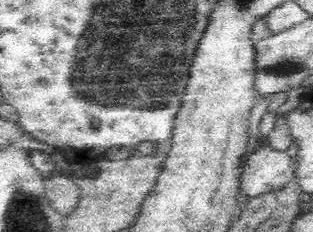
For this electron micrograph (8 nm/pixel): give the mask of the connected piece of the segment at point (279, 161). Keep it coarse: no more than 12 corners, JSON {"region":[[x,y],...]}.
{"region":[[258,146],[241,170],[246,197],[278,191],[295,179],[288,150]]}

